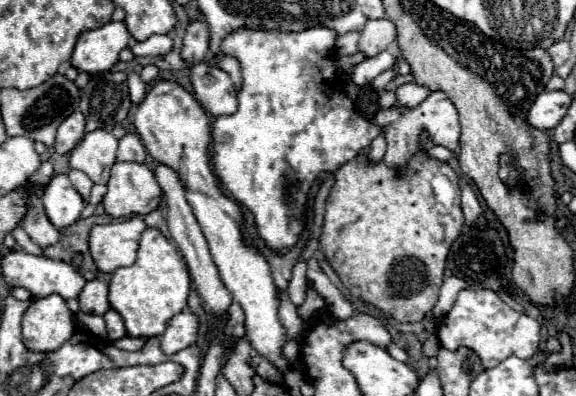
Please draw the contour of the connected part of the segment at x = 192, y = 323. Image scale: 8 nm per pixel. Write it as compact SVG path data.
M184 309L168 321L166 331L160 337L160 347L166 355L172 355L180 349L194 345L196 339L198 339L198 317L190 309Z

